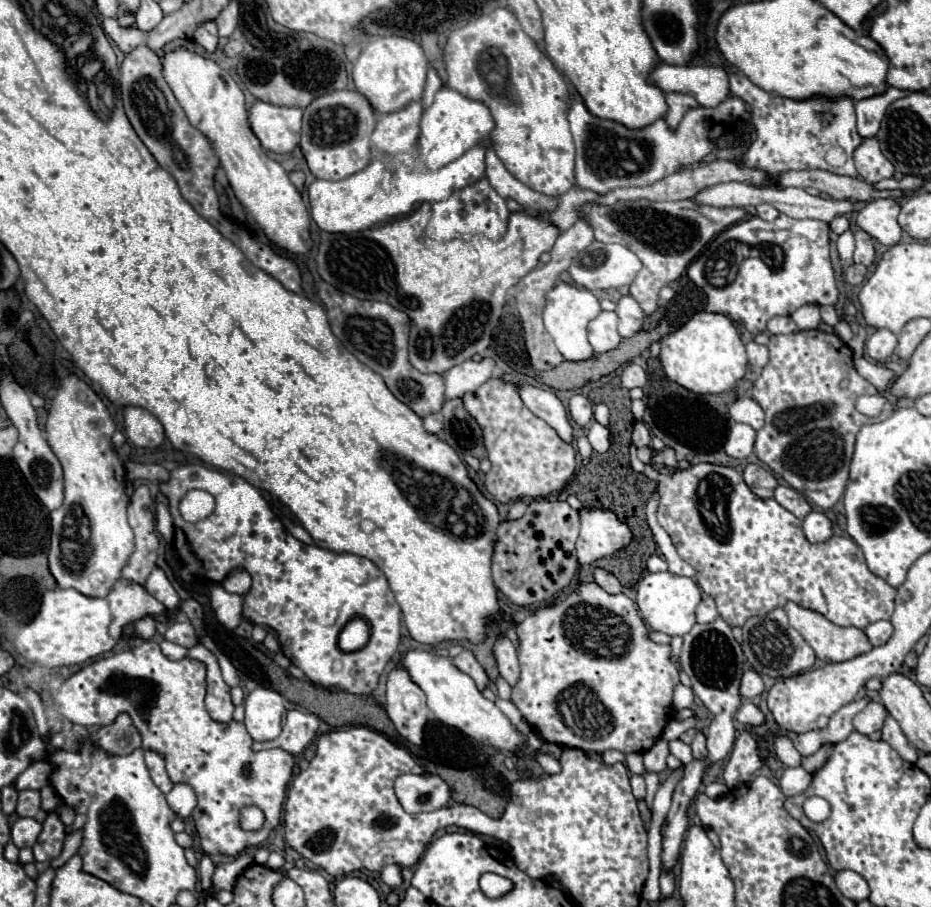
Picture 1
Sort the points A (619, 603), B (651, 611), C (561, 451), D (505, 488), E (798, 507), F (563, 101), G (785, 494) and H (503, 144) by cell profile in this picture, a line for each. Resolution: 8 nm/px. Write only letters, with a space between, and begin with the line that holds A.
A
B
C D
E G
F H

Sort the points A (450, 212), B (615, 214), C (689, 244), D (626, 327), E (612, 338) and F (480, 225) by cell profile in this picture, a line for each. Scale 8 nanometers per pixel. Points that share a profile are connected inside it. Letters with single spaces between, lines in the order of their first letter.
A F
B C
D
E

